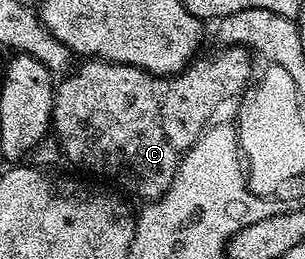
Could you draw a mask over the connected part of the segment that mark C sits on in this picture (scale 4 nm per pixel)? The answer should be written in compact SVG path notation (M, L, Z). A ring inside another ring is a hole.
M227 45L219 50L223 51L196 58L176 75L150 75L140 67L130 67L124 63L80 62L83 64L64 74L55 88L51 121L53 135L59 140L65 159L103 179L112 179L117 186L124 187L129 194L136 195L142 201L159 199L169 189L187 150L212 122L211 114L226 99L233 98L235 94L238 96L252 82L253 55L248 48Z

